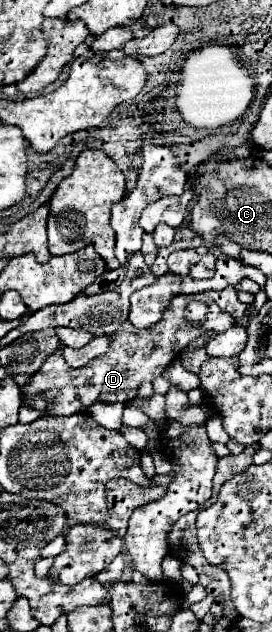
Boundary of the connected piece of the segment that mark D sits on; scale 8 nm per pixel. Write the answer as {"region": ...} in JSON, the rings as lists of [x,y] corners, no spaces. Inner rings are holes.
{"region":[[[208,293],[198,295],[178,295],[170,301],[168,309],[162,313],[162,319],[146,329],[136,329],[132,323],[122,323],[120,329],[114,333],[114,339],[108,349],[108,357],[96,357],[86,367],[72,369],[66,359],[62,357],[64,345],[60,345],[52,355],[46,357],[42,367],[28,379],[28,383],[20,385],[22,391],[22,403],[40,411],[40,415],[74,415],[82,407],[88,407],[92,401],[104,401],[104,403],[128,403],[138,395],[138,389],[144,381],[152,381],[162,375],[166,365],[174,359],[178,359],[180,351],[194,339],[198,339],[204,329],[211,331],[226,331],[234,325],[234,317],[220,311],[216,303],[210,299]],[[190,301],[206,301],[208,303],[208,314],[202,327],[194,327],[192,323],[186,323],[182,319],[184,307]]]}

